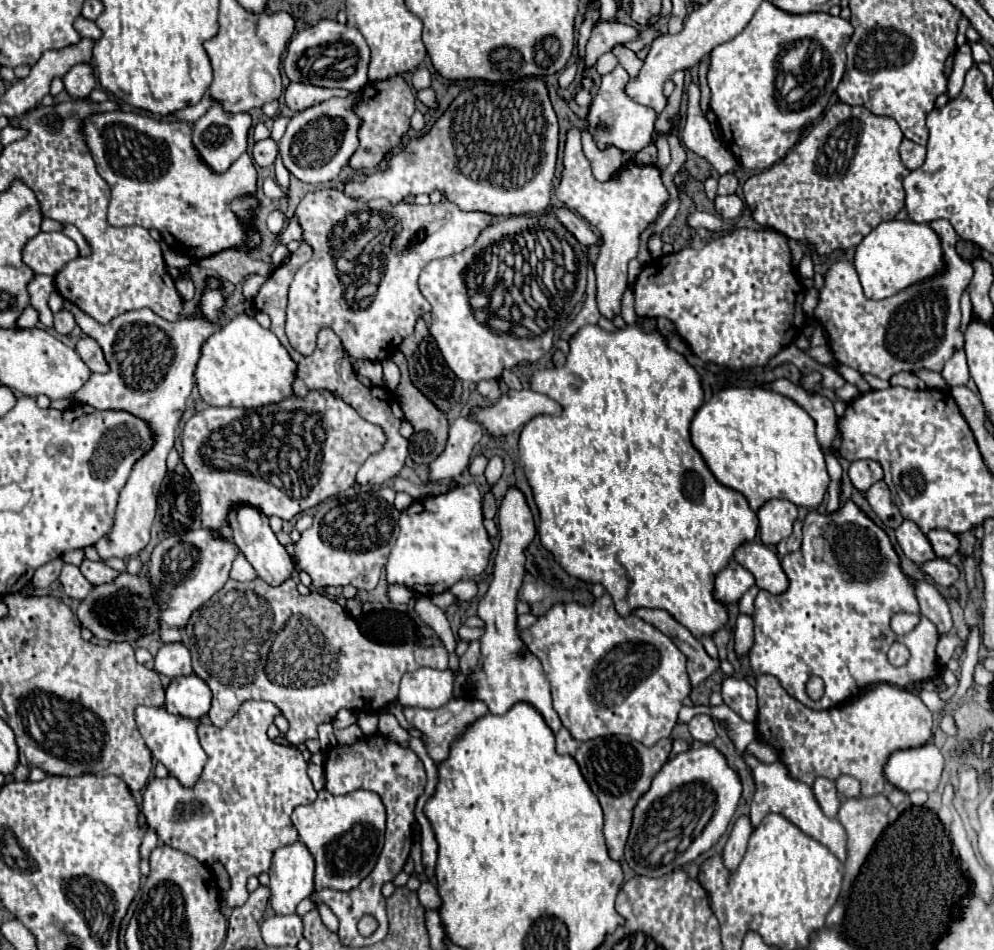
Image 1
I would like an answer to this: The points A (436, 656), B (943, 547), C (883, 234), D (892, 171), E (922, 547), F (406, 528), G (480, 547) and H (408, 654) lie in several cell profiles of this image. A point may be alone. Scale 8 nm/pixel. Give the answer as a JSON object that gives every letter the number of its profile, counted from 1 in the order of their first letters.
{"A":1,"B":2,"C":3,"D":4,"E":5,"F":6,"G":6,"H":1}

